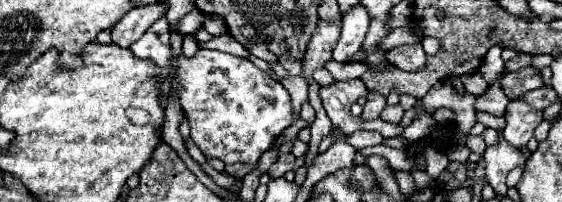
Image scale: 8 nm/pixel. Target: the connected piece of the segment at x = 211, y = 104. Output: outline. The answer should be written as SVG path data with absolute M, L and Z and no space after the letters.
M214 49L198 51L192 59L186 59L184 55L180 55L178 79L180 79L178 97L190 121L192 141L208 159L220 159L226 165L255 164L262 153L274 143L274 139L292 123L292 107L290 107L288 91L248 59L234 57Z

